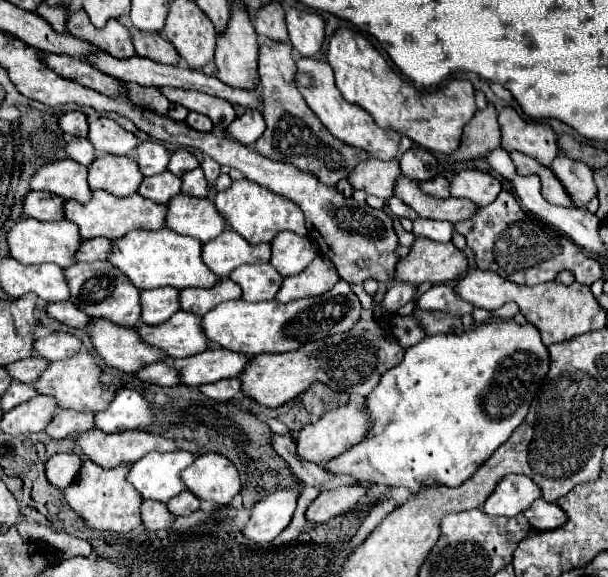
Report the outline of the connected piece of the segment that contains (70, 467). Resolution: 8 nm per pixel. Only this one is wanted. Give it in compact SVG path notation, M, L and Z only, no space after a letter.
M58 453L46 461L46 477L50 485L58 489L66 489L78 475L82 459L78 455Z

